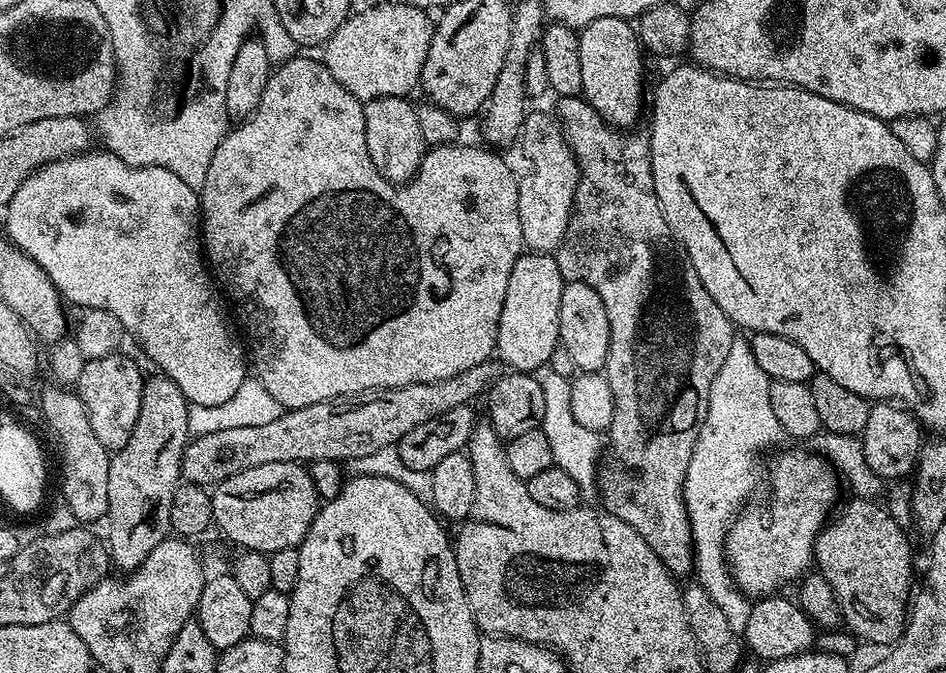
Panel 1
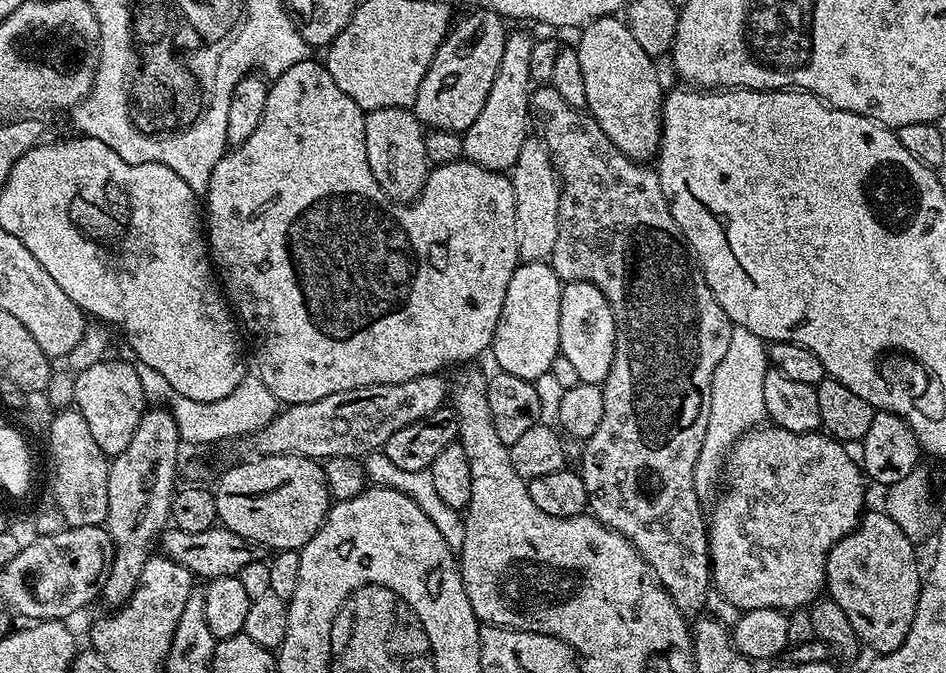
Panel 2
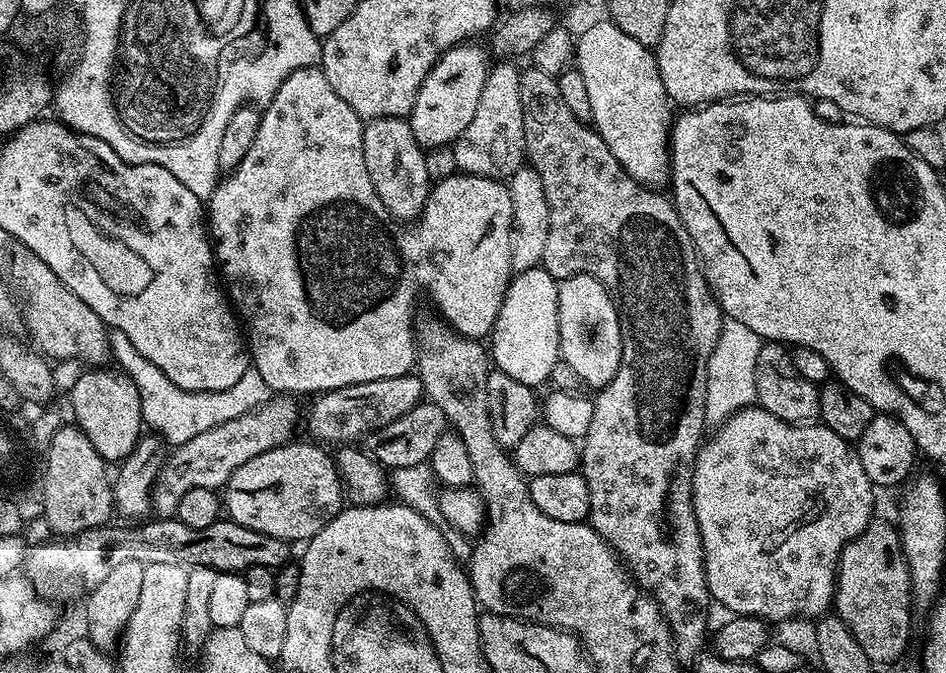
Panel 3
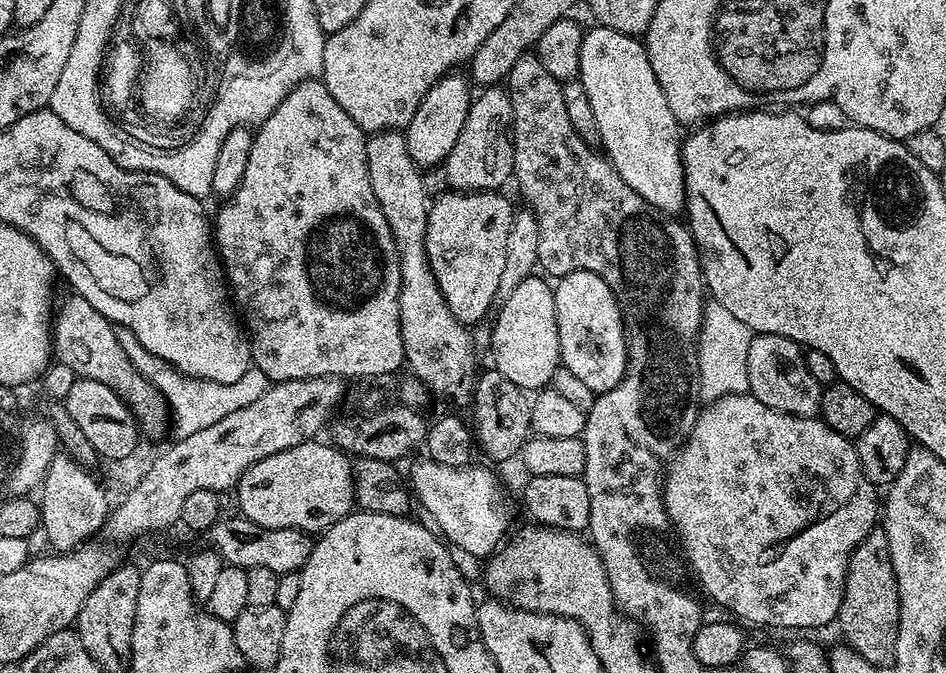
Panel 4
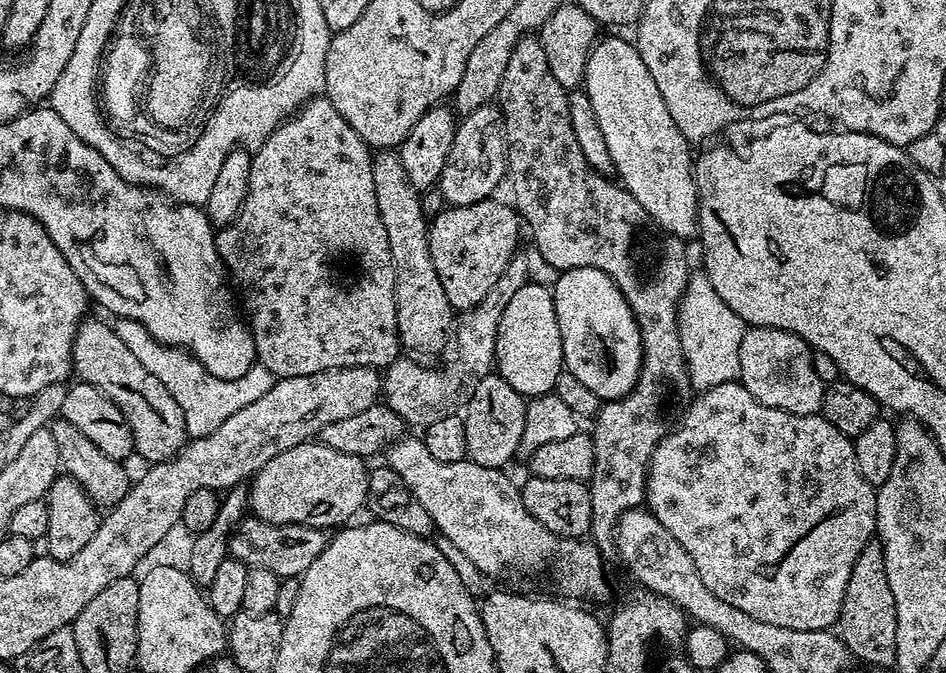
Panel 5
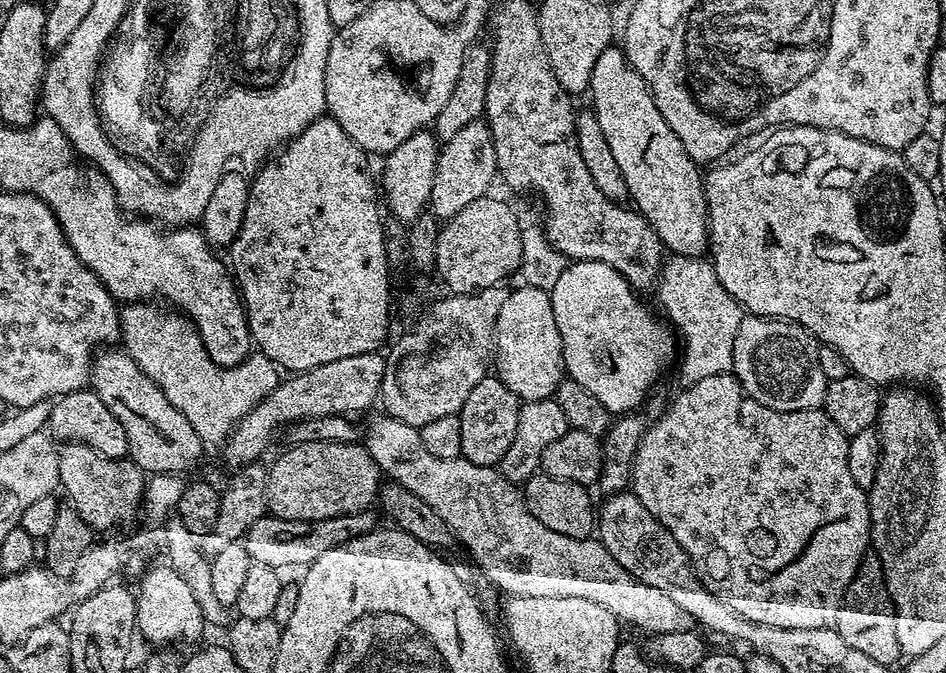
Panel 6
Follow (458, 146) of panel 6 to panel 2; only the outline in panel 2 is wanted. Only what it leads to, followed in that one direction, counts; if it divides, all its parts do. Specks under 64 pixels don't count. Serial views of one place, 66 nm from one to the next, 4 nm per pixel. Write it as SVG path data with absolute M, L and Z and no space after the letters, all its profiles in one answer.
M523 27L516 28L504 37L502 62L498 62L498 74L494 74L494 82L490 86L490 94L486 94L486 106L482 106L482 114L474 118L474 122L462 134L463 159L474 162L486 170L507 173L516 165L518 150L522 150L525 140L529 139L528 116L530 120L530 93L534 81L530 74L530 50L534 36L523 32Z

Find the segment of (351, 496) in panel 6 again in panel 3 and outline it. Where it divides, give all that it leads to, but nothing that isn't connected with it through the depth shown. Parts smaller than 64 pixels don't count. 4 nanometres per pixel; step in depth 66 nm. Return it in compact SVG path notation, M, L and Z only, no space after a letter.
M289 442L266 450L266 454L258 454L258 458L250 458L250 462L234 470L234 474L222 489L222 508L227 519L238 522L238 526L246 526L246 530L258 530L258 534L268 534L270 538L307 542L340 513L341 508L345 507L346 497L333 453L316 442L296 443Z

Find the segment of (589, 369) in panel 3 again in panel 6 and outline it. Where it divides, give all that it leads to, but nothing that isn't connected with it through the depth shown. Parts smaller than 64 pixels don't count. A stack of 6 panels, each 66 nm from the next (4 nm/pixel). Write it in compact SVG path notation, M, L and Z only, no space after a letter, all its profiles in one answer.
M606 262L569 263L558 274L550 295L554 322L558 322L562 338L565 373L578 386L586 386L608 412L635 413L656 379L671 366L672 359L673 364L677 359L677 333L636 297L637 289L614 266L606 266Z

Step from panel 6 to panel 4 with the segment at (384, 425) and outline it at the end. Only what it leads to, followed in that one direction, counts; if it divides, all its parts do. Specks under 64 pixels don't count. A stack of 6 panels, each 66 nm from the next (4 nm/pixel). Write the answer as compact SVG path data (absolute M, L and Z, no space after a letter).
M421 458L412 468L410 486L419 505L421 502L432 515L431 523L449 545L466 550L477 558L487 558L505 543L513 527L512 512L508 509L503 486L496 484L495 474L488 468L476 467L454 468Z

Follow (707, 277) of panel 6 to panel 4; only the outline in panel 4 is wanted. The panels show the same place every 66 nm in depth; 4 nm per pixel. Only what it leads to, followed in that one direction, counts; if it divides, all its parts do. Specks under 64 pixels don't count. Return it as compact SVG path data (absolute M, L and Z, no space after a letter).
M715 302L705 303L704 323L696 342L701 401L711 402L739 392L748 392L746 356L753 335L752 329L746 326L746 322L734 318L734 314L726 310L726 306Z

